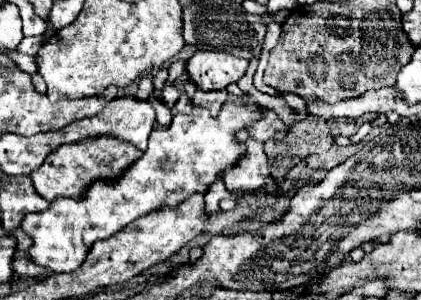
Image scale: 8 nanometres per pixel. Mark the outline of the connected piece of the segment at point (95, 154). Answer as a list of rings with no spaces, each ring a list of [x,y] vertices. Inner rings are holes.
[[[90,138],[80,144],[60,146],[56,152],[48,156],[48,160],[30,174],[36,192],[48,202],[56,198],[84,198],[88,186],[98,180],[114,182],[124,170],[128,170],[130,162],[136,162],[142,152],[126,142],[116,142],[116,138]]]

